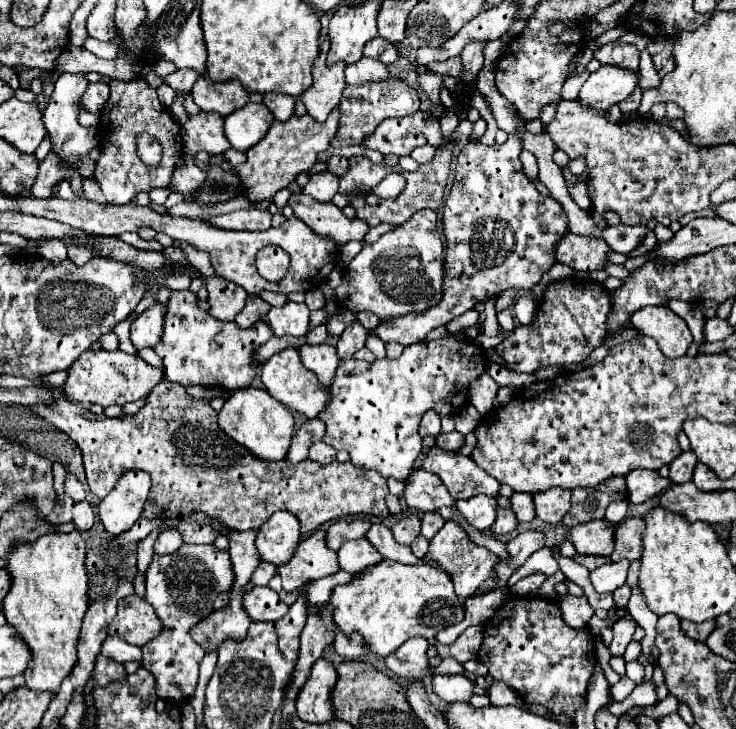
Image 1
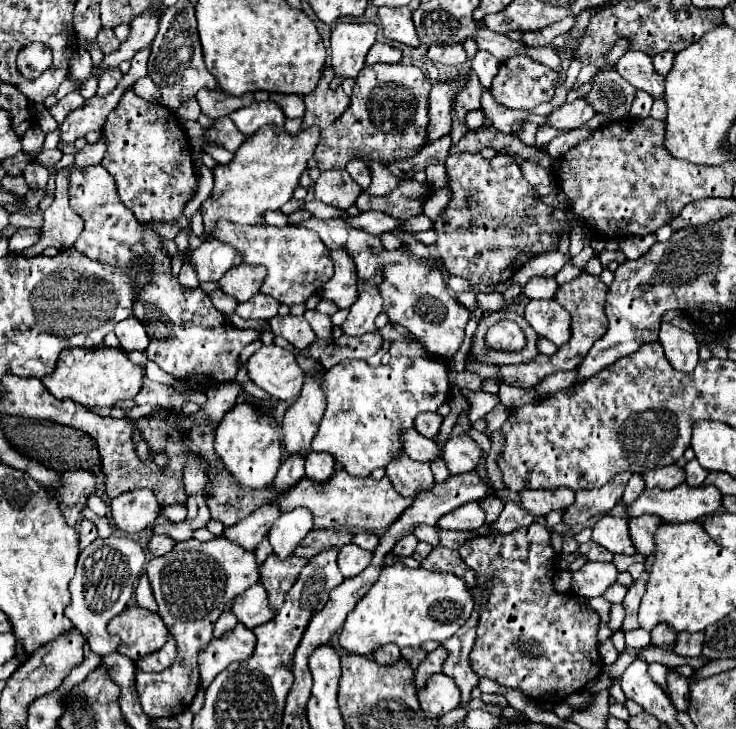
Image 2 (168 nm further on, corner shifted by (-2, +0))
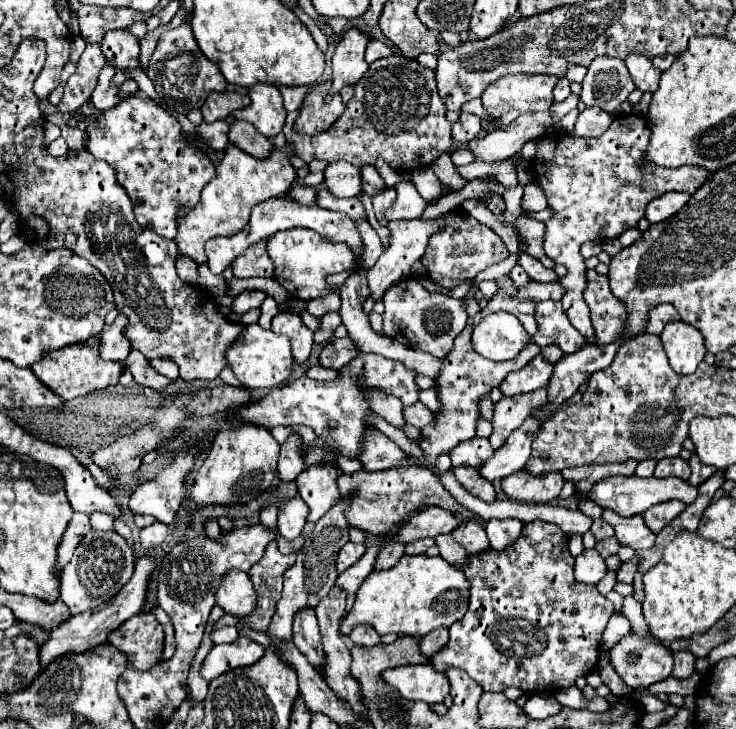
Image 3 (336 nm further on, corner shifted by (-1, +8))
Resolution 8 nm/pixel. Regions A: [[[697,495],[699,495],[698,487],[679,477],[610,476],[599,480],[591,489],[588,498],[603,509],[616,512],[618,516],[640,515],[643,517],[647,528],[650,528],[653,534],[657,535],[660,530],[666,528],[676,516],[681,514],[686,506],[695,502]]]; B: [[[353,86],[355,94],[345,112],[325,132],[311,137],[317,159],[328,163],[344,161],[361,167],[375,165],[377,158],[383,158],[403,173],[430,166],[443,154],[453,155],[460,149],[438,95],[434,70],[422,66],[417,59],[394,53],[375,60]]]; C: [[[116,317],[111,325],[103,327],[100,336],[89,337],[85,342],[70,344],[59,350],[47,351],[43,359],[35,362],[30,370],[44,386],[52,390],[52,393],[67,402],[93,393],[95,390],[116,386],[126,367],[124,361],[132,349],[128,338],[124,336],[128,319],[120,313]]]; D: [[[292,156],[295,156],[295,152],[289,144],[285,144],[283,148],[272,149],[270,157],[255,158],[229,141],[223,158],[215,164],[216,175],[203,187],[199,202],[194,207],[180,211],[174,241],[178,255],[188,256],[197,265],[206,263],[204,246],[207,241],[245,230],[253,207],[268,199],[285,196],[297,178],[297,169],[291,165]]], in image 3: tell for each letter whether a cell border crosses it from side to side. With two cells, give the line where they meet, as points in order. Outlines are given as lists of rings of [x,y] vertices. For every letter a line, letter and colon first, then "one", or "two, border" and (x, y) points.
A: two, border (686, 505), (679, 499), (670, 499), (651, 506), (640, 515)
B: one
C: two, border (100, 336), (99, 355), (104, 359), (118, 360), (123, 363)
D: one

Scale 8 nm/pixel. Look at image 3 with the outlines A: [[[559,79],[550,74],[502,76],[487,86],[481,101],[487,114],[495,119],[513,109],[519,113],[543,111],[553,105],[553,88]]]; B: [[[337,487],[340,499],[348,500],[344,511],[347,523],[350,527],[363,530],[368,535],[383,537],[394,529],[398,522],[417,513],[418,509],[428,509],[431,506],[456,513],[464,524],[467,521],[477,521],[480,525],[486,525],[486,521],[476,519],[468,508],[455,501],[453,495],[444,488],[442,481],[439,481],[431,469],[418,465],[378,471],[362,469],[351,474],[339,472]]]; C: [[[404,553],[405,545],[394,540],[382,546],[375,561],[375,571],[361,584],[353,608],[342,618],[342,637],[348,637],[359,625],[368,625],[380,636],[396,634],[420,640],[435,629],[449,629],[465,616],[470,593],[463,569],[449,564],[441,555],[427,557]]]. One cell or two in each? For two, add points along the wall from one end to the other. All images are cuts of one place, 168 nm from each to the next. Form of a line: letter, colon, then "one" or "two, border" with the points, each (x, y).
A: one
B: one
C: two, border (404, 555), (391, 567), (375, 571)

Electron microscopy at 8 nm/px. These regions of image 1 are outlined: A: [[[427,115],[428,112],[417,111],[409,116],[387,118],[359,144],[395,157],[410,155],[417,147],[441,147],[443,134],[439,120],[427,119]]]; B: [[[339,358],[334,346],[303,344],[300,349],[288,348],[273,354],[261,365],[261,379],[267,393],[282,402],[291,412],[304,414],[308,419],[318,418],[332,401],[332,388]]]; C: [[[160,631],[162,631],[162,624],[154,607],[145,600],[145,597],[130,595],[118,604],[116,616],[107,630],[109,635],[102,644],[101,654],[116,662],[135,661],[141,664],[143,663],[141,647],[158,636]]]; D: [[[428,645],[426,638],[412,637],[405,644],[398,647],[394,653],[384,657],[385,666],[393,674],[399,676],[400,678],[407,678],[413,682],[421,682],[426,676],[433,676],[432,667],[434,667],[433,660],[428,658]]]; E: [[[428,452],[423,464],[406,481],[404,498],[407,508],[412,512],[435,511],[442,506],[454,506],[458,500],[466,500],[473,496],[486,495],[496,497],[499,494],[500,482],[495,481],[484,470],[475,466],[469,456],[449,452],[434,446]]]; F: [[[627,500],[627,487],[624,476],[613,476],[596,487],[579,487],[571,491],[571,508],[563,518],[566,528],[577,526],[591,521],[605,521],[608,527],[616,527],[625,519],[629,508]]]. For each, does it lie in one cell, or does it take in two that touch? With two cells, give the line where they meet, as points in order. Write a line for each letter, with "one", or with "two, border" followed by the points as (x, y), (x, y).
A: one
B: two, border (298, 349), (300, 360), (320, 380), (330, 385)
C: two, border (109, 635), (112, 633), (140, 647)
D: one
E: two, border (421, 466), (423, 469), (435, 474), (456, 501)
F: two, border (626, 500), (613, 501), (605, 509), (603, 520)

